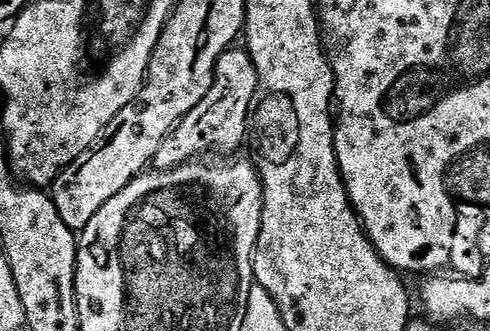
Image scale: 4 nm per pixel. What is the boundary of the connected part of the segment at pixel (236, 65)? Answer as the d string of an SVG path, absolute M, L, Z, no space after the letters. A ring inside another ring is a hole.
M240 47L228 48L219 58L219 62L215 66L213 81L211 82L211 90L207 90L203 102L199 102L199 106L195 106L195 110L188 112L181 120L181 123L174 128L172 137L166 140L163 146L159 146L155 161L158 169L175 168L179 164L184 164L200 157L197 156L200 152L236 153L233 151L244 142L245 135L250 135L253 96L257 93L257 71L255 70L255 62L249 57L248 51L244 47Z

